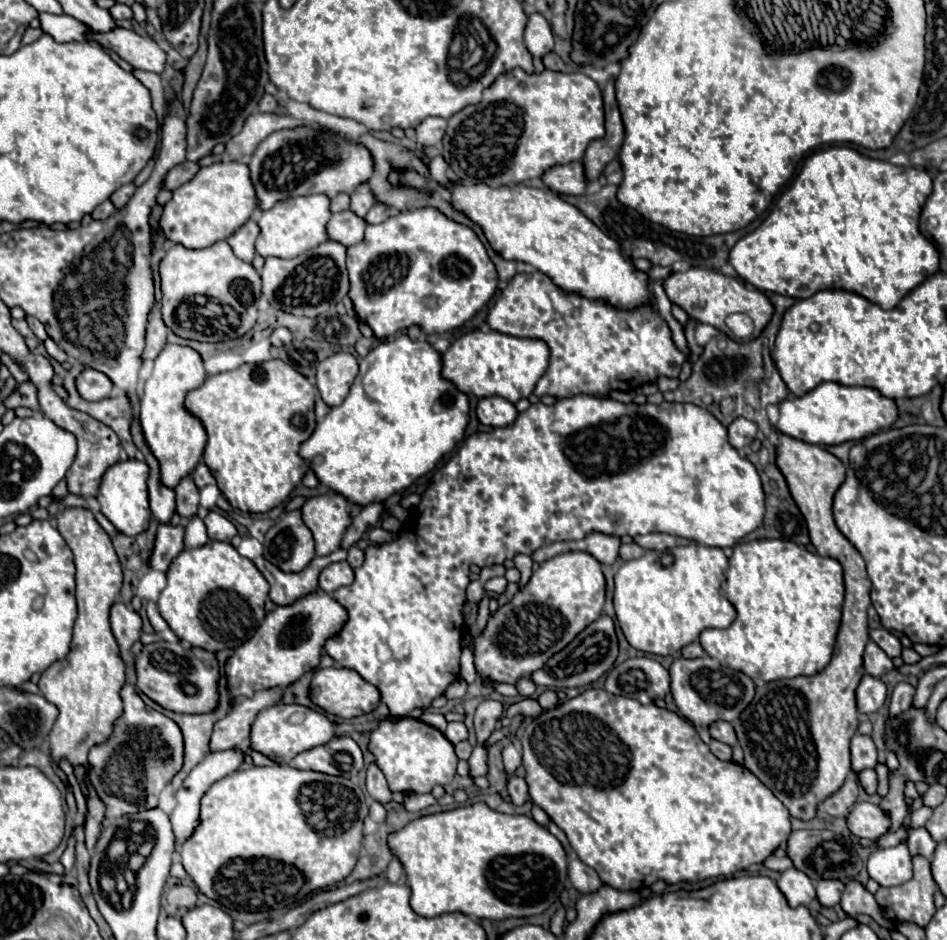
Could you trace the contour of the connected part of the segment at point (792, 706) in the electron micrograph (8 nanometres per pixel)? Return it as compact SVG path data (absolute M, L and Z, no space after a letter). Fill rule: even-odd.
M778 431L778 445L776 445L776 465L784 473L784 479L788 483L790 495L794 497L800 513L806 519L806 527L810 533L810 541L816 547L818 555L832 557L844 567L844 583L846 583L846 599L842 607L842 625L836 637L836 647L832 653L830 665L812 677L794 677L794 679L780 679L772 683L762 683L756 687L756 695L752 703L742 711L740 719L732 721L732 727L736 731L738 743L744 749L744 767L752 771L788 809L788 813L800 821L810 821L816 817L818 805L828 799L828 795L834 795L846 775L850 773L850 739L856 733L858 727L858 711L856 711L856 699L854 691L864 675L862 667L862 655L864 647L868 643L868 607L870 603L870 589L872 581L868 579L866 565L858 549L838 531L834 519L832 519L832 495L840 487L846 475L846 465L826 451L826 447L812 447L810 443L800 443L800 439L788 439L788 435L780 435ZM808 739L812 739L812 745L816 749L816 755L808 755Z

